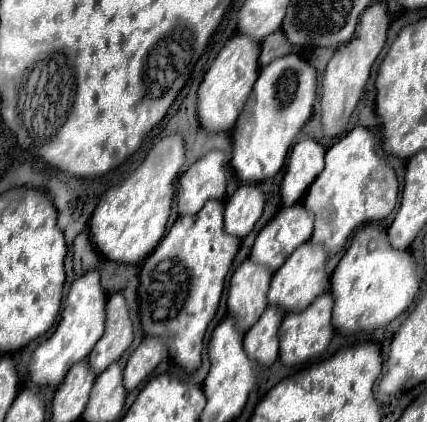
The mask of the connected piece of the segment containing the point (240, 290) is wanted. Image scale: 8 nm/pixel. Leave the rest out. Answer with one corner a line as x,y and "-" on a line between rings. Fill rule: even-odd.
244,260
230,278
228,286
228,312
236,318
242,330
250,330
260,314
266,310
268,286
272,272
266,266

